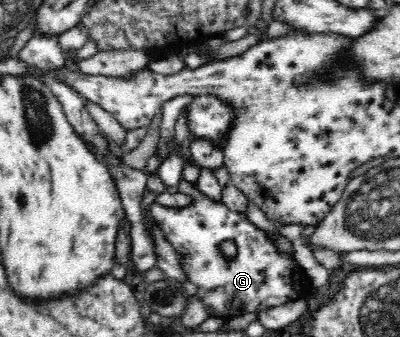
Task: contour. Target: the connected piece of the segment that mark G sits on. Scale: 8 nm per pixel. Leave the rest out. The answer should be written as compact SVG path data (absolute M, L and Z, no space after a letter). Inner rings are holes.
M182 179L178 187L182 194L191 196L189 206L161 208L155 202L148 214L161 226L175 249L187 280L197 286L196 298L209 306L207 318L227 321L242 314L258 314L274 306L305 300L316 291L309 276L297 264L292 248L278 249L281 234L276 236L253 225L244 212L232 211L227 204L209 199L195 184ZM225 240L234 240L237 245L234 259L225 260L219 251L219 244Z

